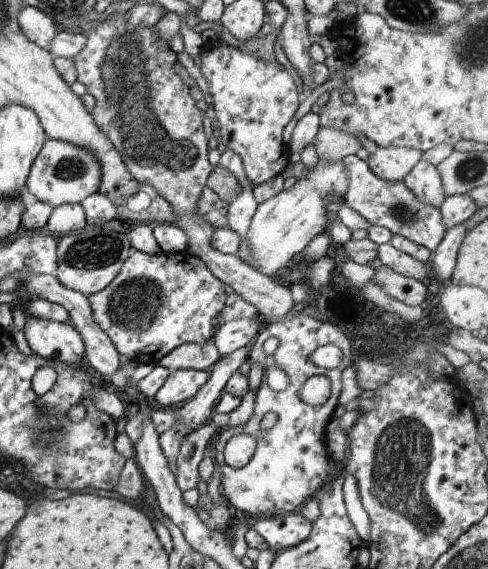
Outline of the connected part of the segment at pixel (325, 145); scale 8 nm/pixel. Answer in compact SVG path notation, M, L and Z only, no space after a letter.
M321 127L313 144L318 159L322 161L340 161L362 147L354 135L336 127Z

